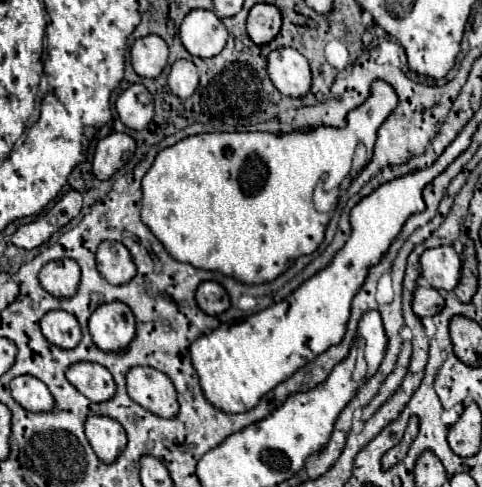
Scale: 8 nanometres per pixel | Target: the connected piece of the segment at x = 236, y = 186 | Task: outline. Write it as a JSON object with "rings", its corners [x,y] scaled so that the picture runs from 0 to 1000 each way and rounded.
{"rings":[[[776,164],[772,168],[772,185],[768,185],[768,197],[759,201],[755,214],[747,214],[743,222],[734,222],[730,230],[722,230],[718,238],[718,263],[635,263],[635,271],[440,271],[440,275],[402,275],[402,279],[390,279],[373,292],[365,292],[361,300],[349,300],[340,304],[315,345],[303,353],[303,361],[295,366],[295,394],[299,394],[299,407],[295,407],[295,456],[315,472],[315,480],[340,501],[340,509],[373,538],[390,538],[407,550],[423,550],[423,554],[452,554],[469,567],[481,567],[506,583],[539,583],[539,579],[560,579],[568,575],[573,567],[581,567],[593,550],[602,550],[610,542],[610,534],[618,526],[631,526],[631,522],[647,522],[668,489],[672,489],[672,472],[676,472],[676,460],[685,452],[685,439],[664,439],[651,431],[651,419],[647,419],[647,394],[660,378],[672,382],[672,390],[718,390],[730,374],[730,324],[734,324],[734,308],[739,308],[739,296],[751,292],[763,308],[763,320],[772,316],[772,304],[776,304],[776,292],[780,292],[780,267],[793,259],[793,251],[809,238],[809,230],[822,222],[826,214],[826,197],[817,189],[817,181],[809,172],[801,172],[797,164]]]}

